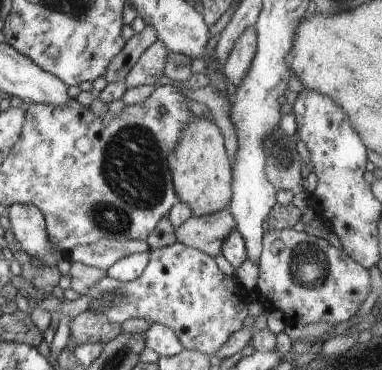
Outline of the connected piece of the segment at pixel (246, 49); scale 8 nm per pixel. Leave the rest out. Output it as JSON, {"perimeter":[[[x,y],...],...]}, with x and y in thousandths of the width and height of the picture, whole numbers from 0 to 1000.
{"perimeter":[[[649,73],[623,105],[602,149],[584,173],[586,205],[623,241],[634,214],[644,208],[654,170],[670,149],[673,95],[665,73]]]}

